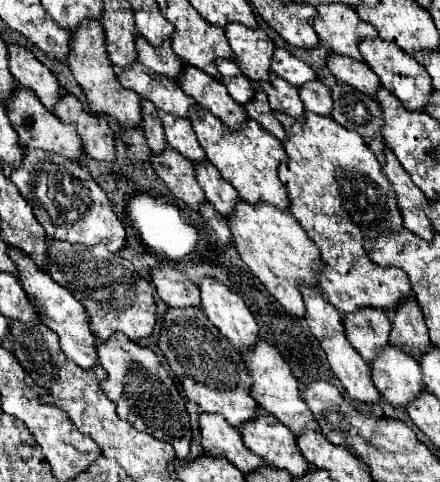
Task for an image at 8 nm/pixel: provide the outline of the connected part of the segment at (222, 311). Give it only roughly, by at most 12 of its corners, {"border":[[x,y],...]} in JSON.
{"border":[[201,278],[201,310],[239,352],[259,340],[241,296]]}

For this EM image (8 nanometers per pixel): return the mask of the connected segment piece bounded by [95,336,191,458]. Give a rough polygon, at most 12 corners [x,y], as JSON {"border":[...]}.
{"border":[[95,348],[119,418],[185,458],[185,400],[151,348]]}

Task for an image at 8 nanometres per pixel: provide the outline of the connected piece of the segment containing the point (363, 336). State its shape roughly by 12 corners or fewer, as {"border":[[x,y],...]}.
{"border":[[363,308],[343,316],[347,340],[365,362],[389,344],[391,320]]}

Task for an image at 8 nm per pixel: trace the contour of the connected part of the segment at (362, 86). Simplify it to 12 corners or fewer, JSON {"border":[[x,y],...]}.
{"border":[[327,58],[337,80],[375,98],[379,76],[363,62]]}

